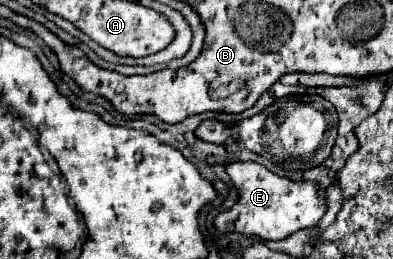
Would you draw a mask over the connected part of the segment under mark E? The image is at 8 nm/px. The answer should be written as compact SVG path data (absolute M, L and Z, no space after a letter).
M229 163L225 171L233 181L239 199L229 211L215 217L213 225L219 233L241 233L255 235L263 241L281 241L299 229L315 227L325 213L325 201L317 197L317 183L297 183L273 175L257 163Z

